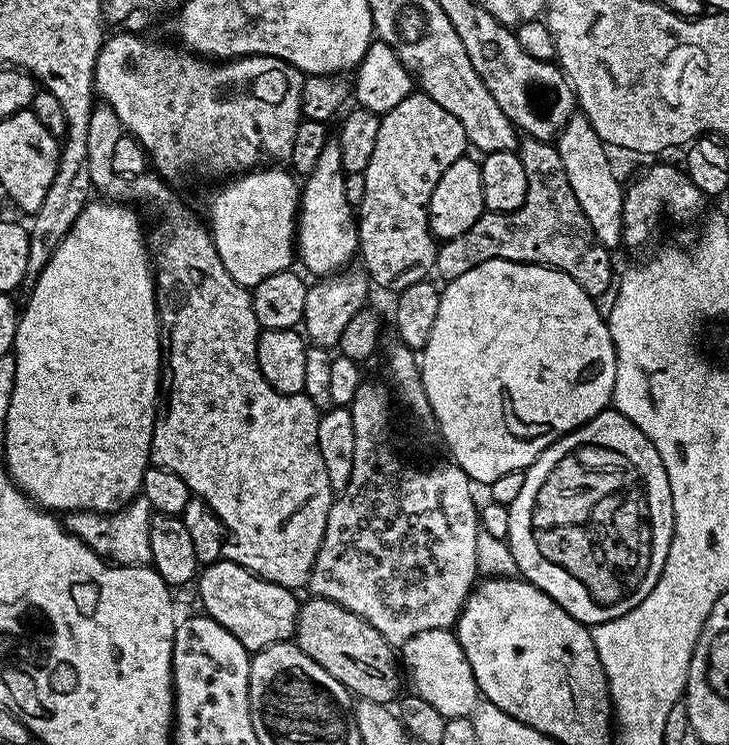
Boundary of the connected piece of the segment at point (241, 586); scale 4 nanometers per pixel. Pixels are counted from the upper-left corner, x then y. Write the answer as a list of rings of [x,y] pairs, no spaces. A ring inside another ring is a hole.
[[[223,558],[215,560],[199,573],[199,584],[203,611],[211,620],[230,630],[230,634],[234,634],[249,653],[258,653],[266,646],[282,644],[295,637],[300,604],[293,589],[264,580],[234,561]]]

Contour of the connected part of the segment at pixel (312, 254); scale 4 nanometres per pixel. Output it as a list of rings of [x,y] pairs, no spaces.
[[[330,138],[322,150],[318,163],[309,176],[303,181],[300,196],[300,216],[298,218],[298,254],[305,268],[315,277],[323,278],[346,268],[353,260],[352,256],[359,251],[359,231],[353,207],[350,207],[344,194],[344,167],[342,166],[341,146],[339,139]]]

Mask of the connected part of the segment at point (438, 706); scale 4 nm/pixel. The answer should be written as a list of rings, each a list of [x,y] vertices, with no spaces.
[[[443,628],[422,630],[422,634],[414,634],[414,638],[402,645],[402,668],[406,673],[407,683],[408,680],[412,683],[411,691],[418,698],[430,702],[430,706],[434,706],[438,714],[453,720],[459,716],[471,717],[476,711],[481,699],[480,688],[476,684],[470,662],[466,662],[466,654],[455,631]]]

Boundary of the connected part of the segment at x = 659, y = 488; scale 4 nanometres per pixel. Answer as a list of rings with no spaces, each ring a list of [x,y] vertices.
[[[615,410],[600,412],[593,420],[587,420],[580,428],[575,428],[574,431],[567,432],[561,440],[554,441],[524,472],[522,490],[518,498],[514,498],[514,502],[508,505],[508,513],[510,530],[507,541],[514,554],[516,572],[538,590],[554,598],[554,602],[558,602],[558,606],[562,606],[566,614],[589,626],[622,618],[622,614],[630,614],[630,610],[634,610],[634,606],[638,606],[642,598],[646,598],[646,594],[654,590],[662,574],[662,566],[666,566],[666,554],[670,550],[674,530],[674,506],[670,494],[670,478],[666,478],[666,466],[662,466],[662,458],[658,450],[654,450],[650,438],[646,438],[646,434],[642,434],[642,430],[638,430],[638,426],[630,422],[630,418]]]

